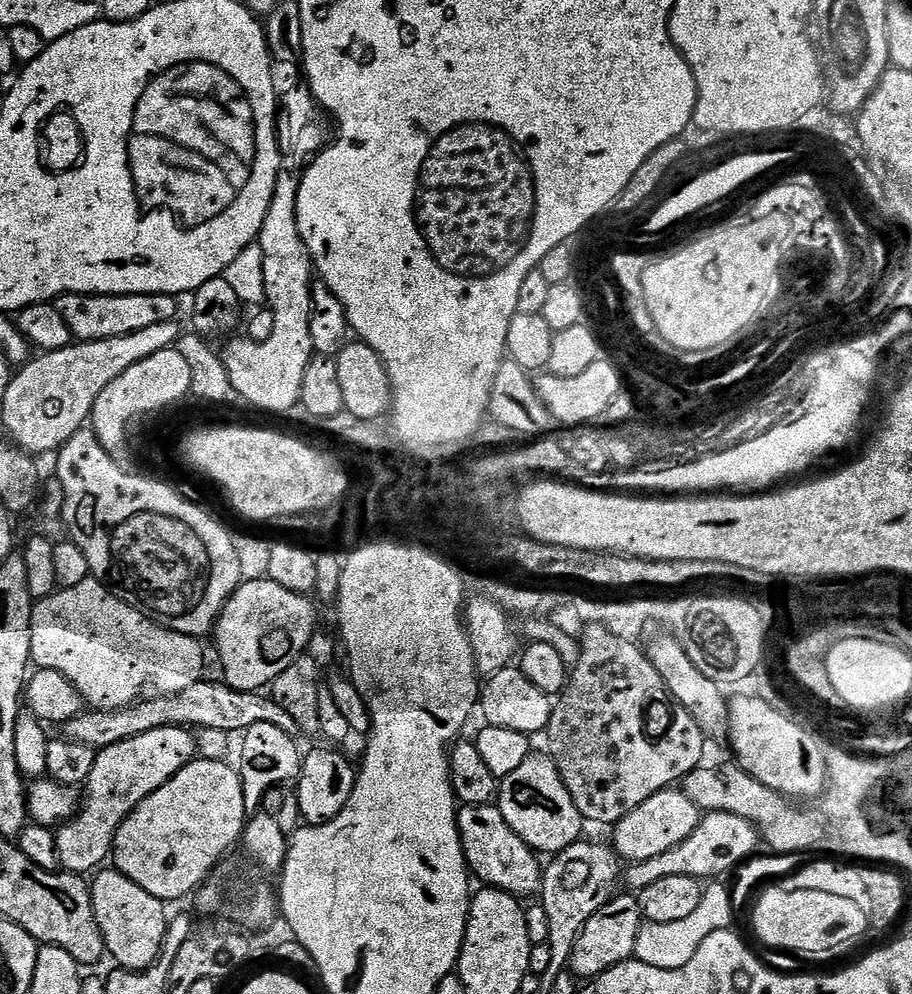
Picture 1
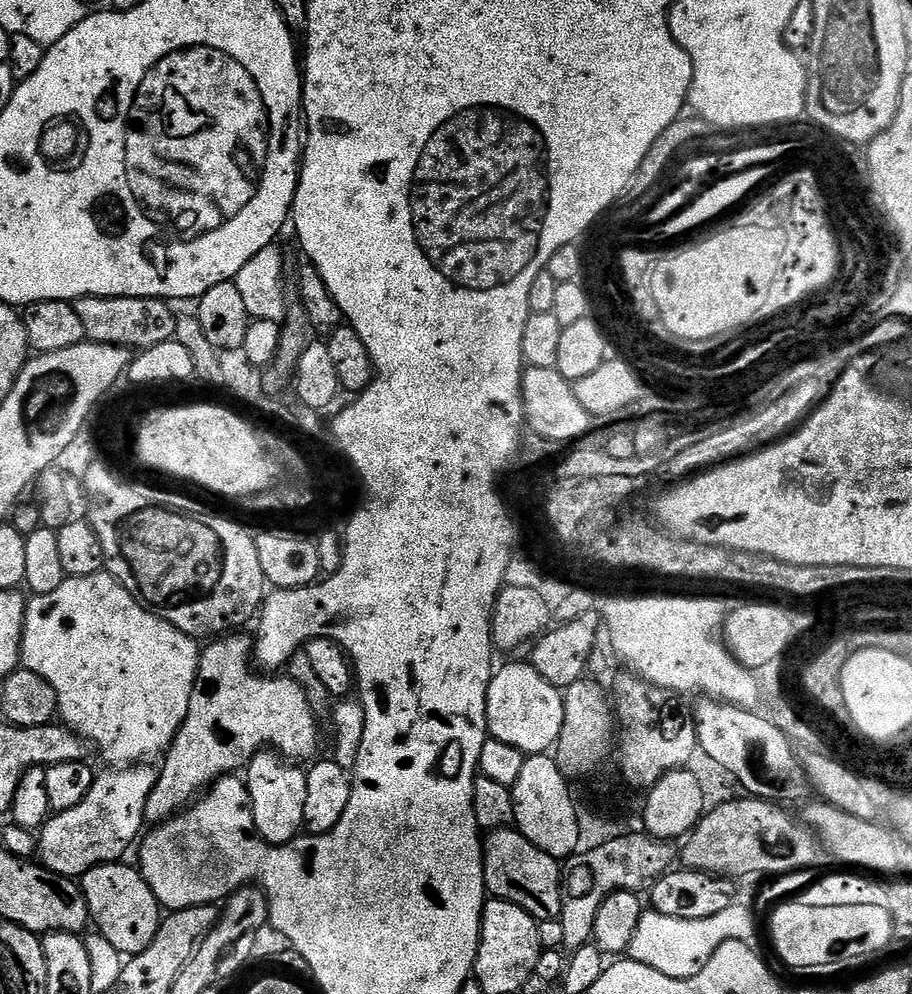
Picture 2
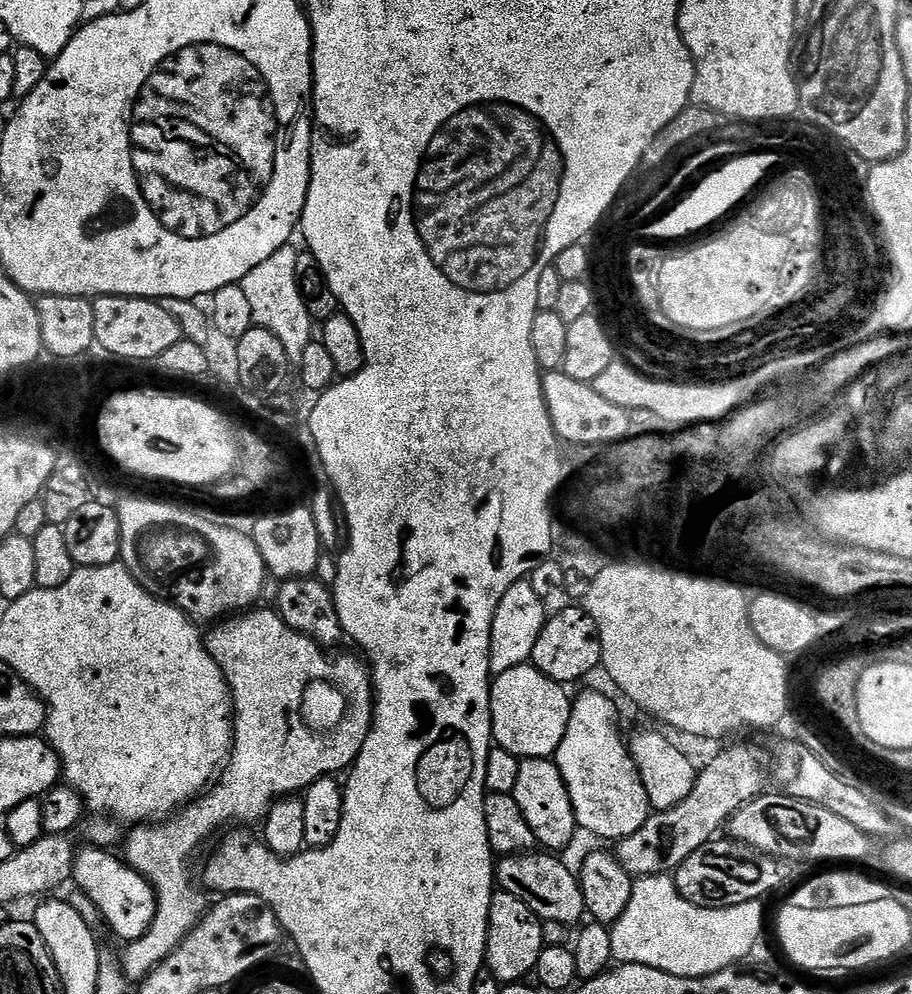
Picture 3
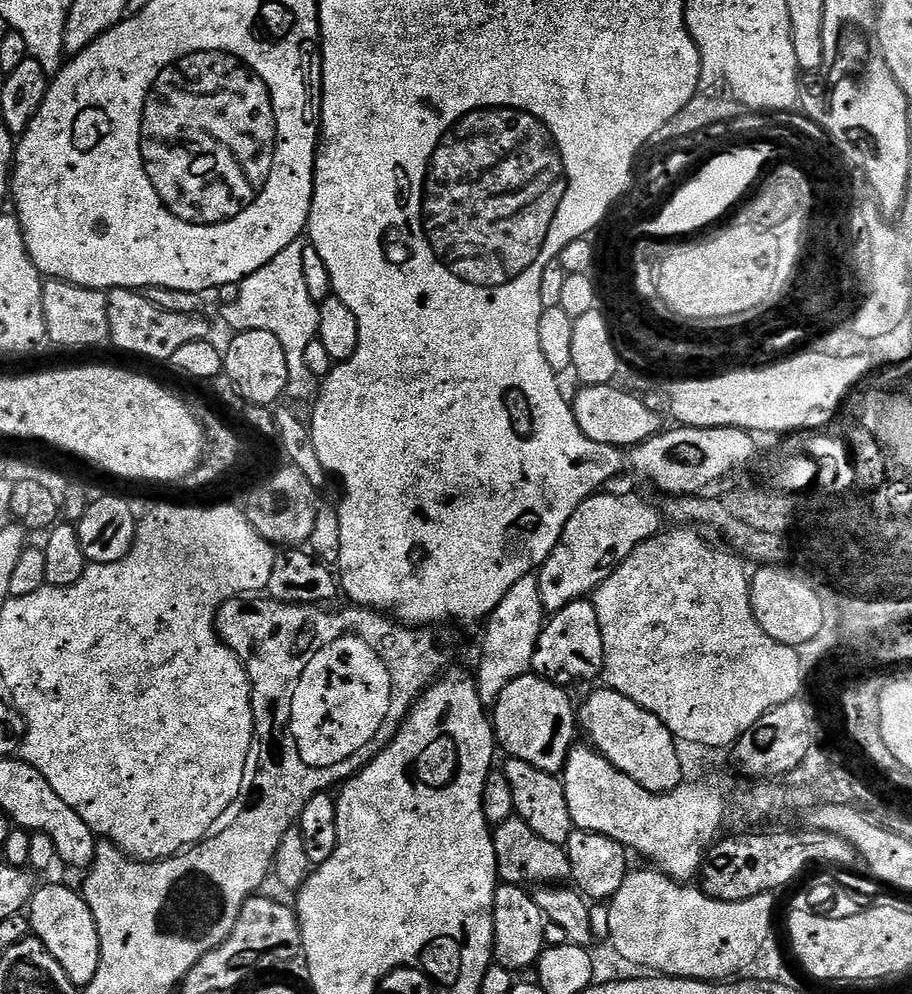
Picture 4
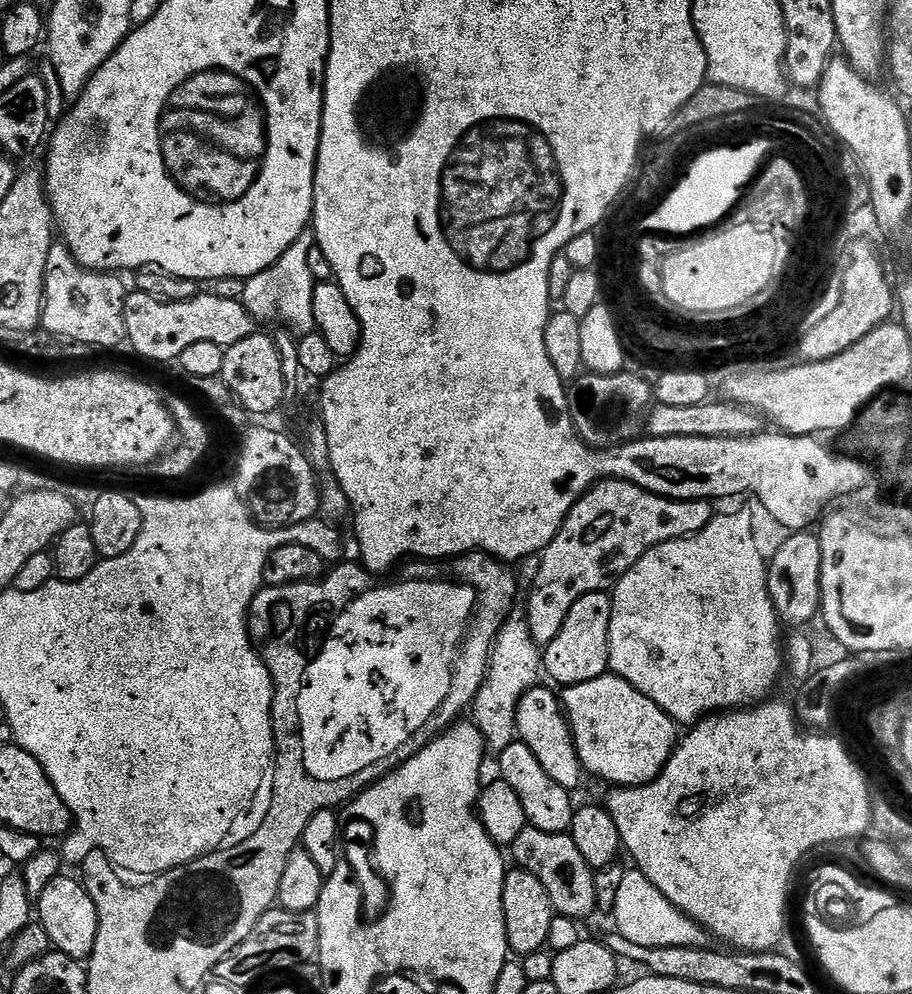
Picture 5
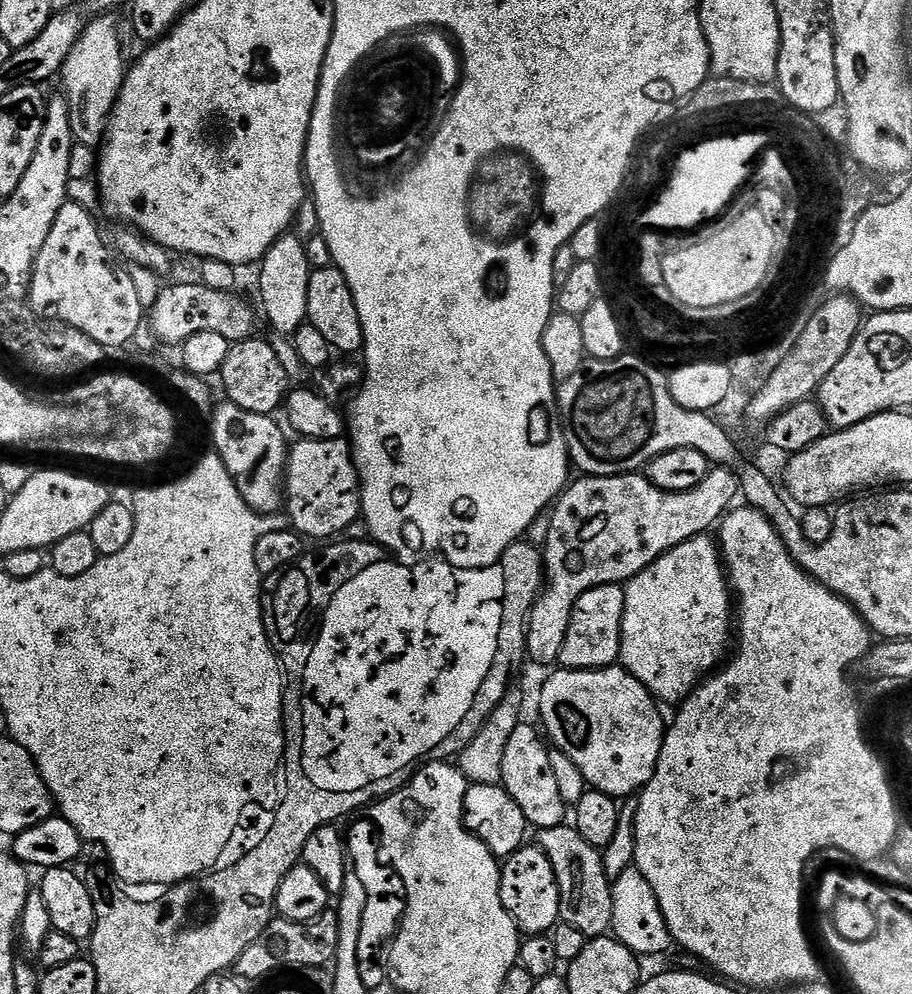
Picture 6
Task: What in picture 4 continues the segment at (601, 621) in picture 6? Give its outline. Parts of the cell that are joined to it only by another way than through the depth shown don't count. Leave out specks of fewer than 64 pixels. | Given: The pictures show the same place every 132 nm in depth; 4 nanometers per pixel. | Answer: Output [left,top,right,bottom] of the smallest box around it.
[532,599,604,686]

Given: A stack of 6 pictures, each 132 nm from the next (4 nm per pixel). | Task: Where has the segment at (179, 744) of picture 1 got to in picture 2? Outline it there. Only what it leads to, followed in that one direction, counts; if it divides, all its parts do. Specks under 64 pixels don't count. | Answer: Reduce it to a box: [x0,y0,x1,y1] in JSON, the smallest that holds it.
[38,762,158,878]

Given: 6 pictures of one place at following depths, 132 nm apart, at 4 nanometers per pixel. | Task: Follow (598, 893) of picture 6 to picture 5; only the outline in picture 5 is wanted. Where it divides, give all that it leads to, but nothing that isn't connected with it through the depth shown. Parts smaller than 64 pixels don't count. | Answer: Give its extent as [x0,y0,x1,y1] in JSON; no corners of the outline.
[510,827,597,922]

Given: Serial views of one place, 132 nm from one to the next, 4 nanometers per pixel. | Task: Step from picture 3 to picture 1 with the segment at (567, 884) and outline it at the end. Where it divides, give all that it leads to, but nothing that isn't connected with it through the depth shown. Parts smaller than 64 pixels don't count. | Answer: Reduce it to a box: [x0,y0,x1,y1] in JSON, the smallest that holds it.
[456,805,543,898]

